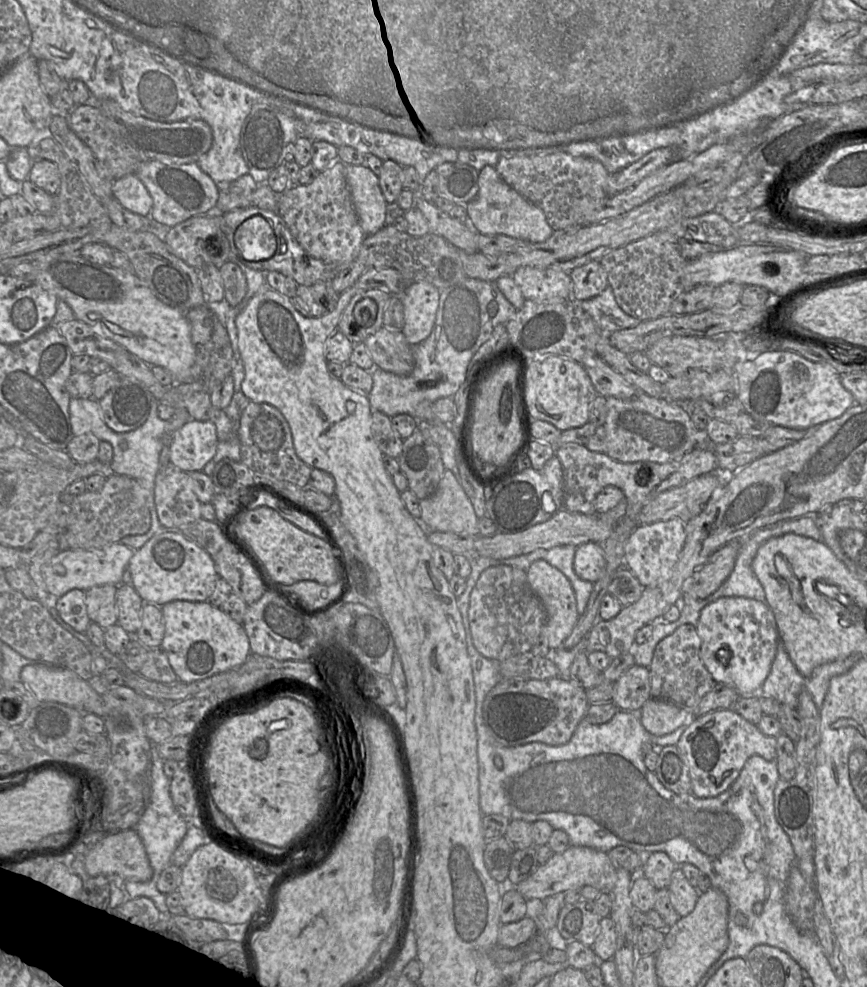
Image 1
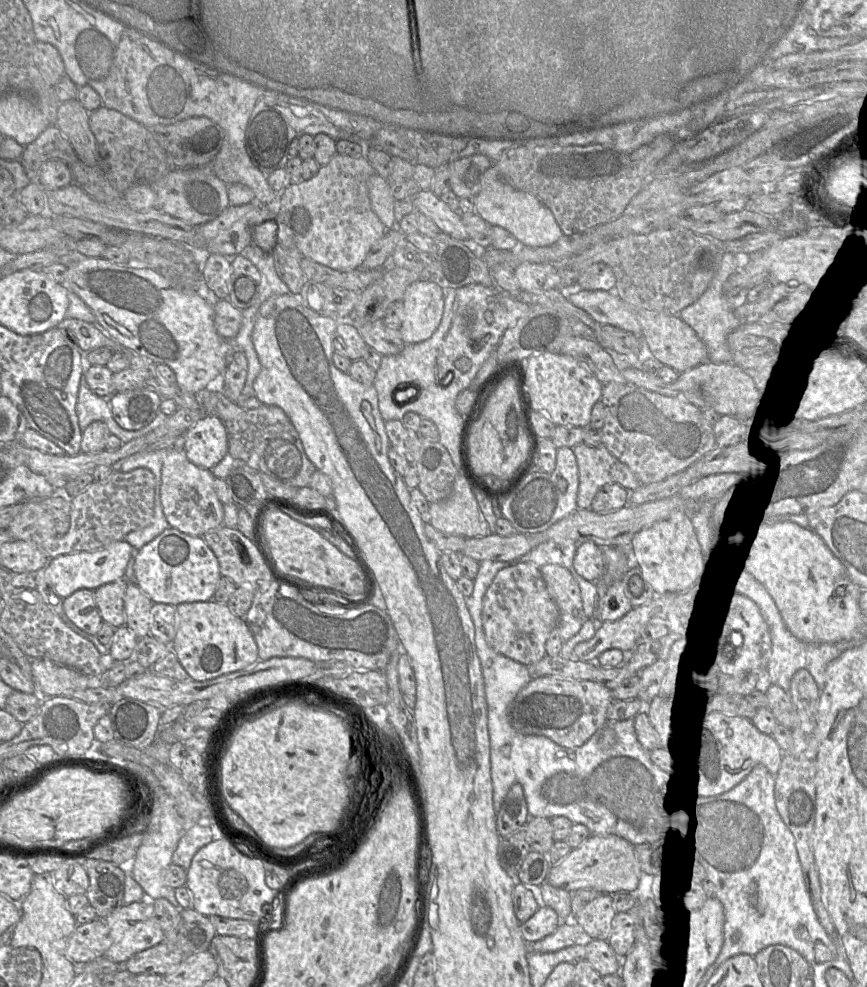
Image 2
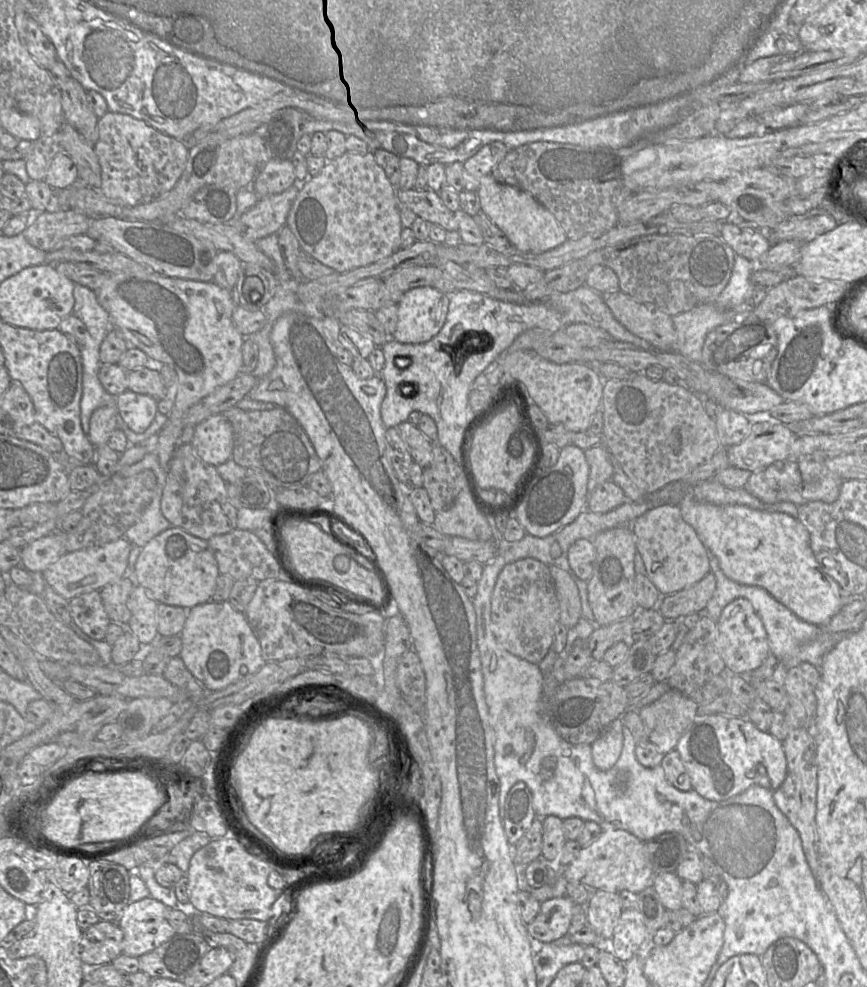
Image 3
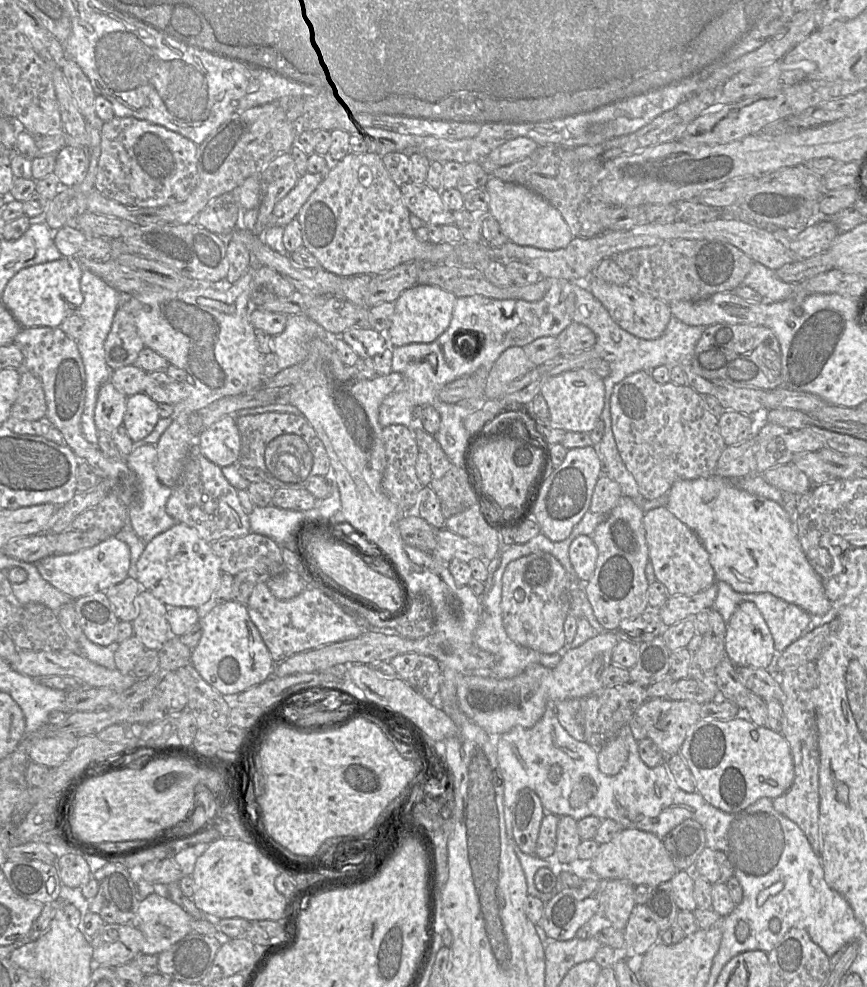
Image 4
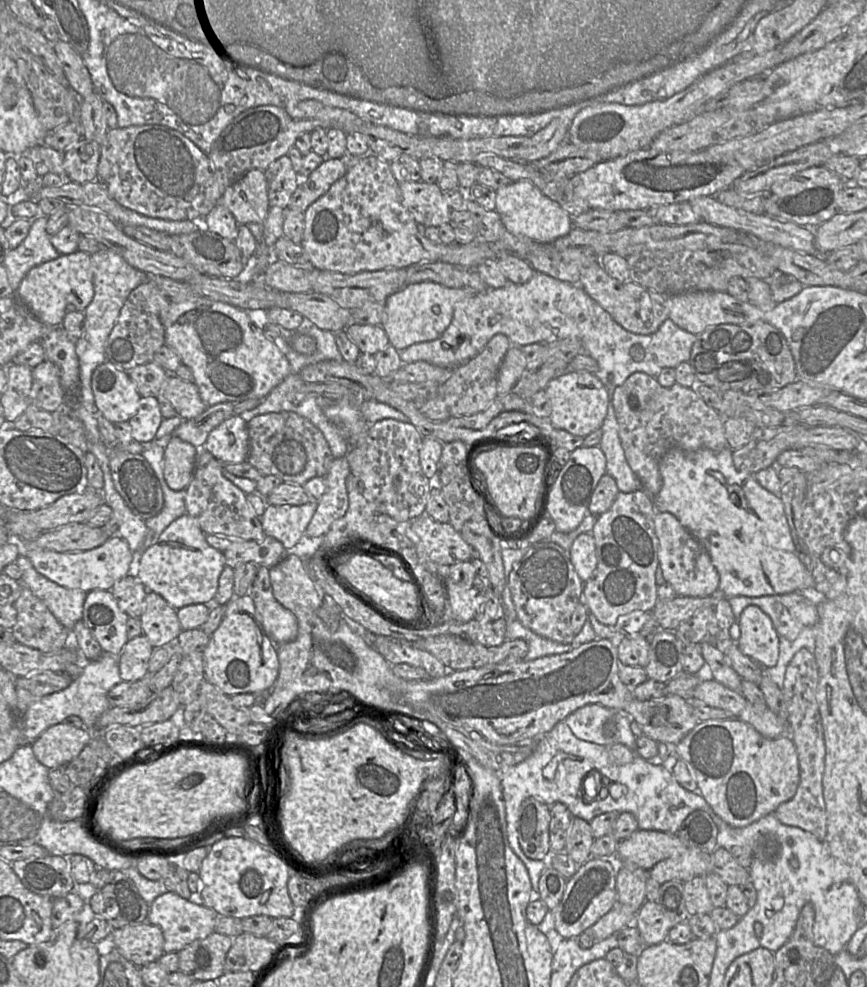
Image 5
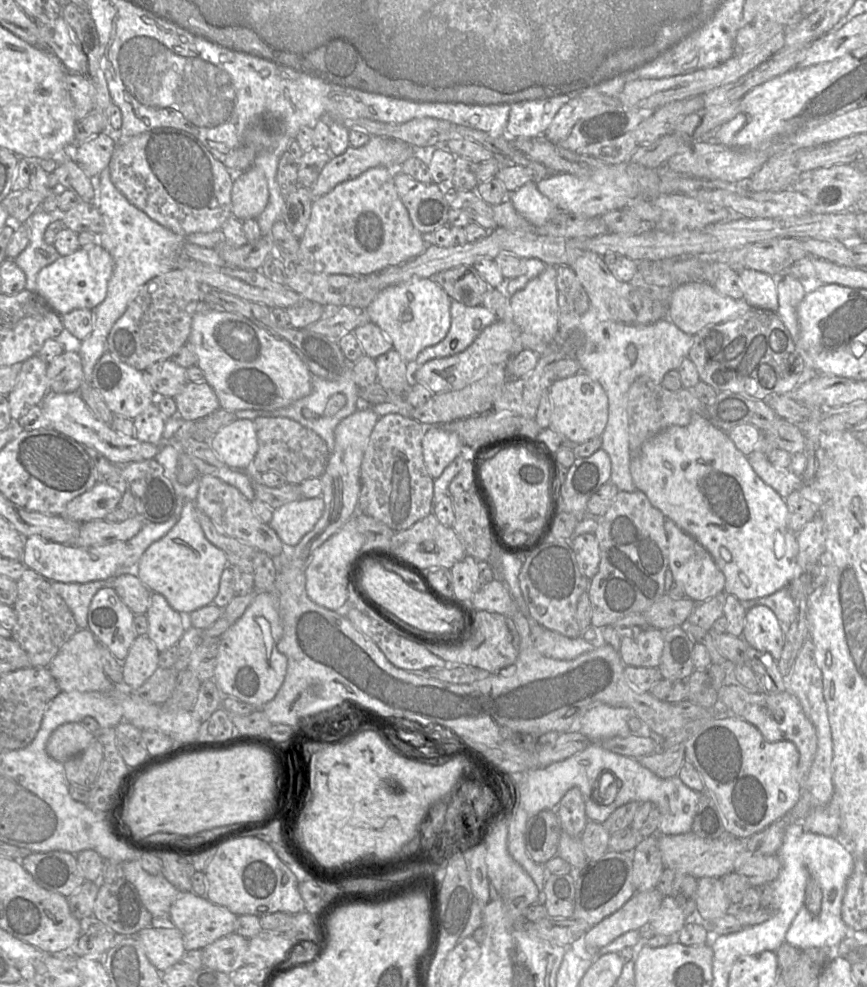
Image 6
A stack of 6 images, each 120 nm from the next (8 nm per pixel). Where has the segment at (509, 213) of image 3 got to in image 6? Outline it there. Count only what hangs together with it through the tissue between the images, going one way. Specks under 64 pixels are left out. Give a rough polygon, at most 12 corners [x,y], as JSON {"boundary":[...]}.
{"boundary":[[528,182],[509,194],[515,209],[533,225],[561,211]]}

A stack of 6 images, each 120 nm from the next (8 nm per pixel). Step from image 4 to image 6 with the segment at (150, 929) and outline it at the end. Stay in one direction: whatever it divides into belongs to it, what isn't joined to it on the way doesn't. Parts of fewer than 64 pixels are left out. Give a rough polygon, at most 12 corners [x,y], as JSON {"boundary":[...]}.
{"boundary":[[180,891],[169,919],[186,951],[234,933],[235,915]]}

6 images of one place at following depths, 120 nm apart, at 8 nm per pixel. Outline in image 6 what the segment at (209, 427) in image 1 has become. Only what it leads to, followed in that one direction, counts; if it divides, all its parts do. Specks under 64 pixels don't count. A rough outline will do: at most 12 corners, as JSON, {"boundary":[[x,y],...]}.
{"boundary":[[253,421],[231,422],[209,445],[227,467],[251,471]]}

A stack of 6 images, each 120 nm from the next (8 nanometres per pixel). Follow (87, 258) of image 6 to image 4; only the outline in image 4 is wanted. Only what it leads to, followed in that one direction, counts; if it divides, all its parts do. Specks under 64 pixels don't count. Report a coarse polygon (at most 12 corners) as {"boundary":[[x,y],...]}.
{"boundary":[[77,257],[24,268],[1,302],[23,328],[59,327],[84,301]]}

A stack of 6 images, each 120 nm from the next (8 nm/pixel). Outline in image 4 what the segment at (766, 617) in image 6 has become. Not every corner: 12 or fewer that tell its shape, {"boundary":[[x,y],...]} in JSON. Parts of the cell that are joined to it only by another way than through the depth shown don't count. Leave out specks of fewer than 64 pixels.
{"boundary":[[753,602],[727,623],[735,666],[767,669],[776,649]]}

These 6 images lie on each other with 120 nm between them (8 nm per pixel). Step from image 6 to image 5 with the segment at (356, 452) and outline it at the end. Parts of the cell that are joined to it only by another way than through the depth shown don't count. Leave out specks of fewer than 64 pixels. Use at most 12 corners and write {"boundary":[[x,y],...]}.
{"boundary":[[334,458],[305,531],[321,539],[349,508],[347,458]]}

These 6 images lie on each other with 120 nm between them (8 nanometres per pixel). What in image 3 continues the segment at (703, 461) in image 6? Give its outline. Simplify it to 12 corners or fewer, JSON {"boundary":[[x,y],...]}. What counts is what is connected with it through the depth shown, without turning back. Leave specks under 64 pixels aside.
{"boundary":[[679,499],[729,579],[825,625],[845,604],[797,518]]}

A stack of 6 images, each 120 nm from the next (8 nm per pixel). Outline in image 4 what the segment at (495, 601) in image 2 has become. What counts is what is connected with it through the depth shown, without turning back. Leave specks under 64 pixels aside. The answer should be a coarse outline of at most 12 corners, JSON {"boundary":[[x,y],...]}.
{"boundary":[[538,551],[510,562],[508,637],[564,651],[570,574]]}

